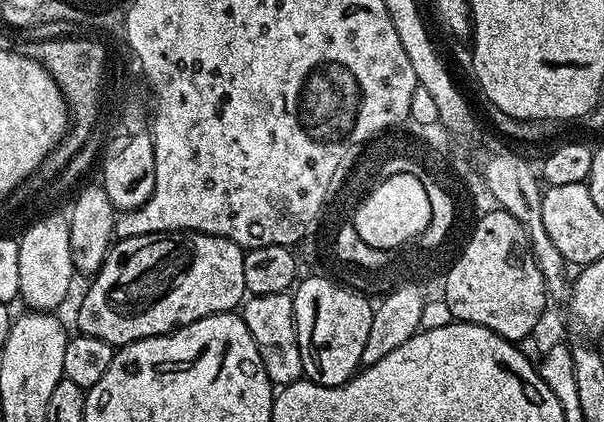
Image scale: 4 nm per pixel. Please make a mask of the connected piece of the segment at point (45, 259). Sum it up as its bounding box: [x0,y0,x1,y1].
[19,214,77,312]

